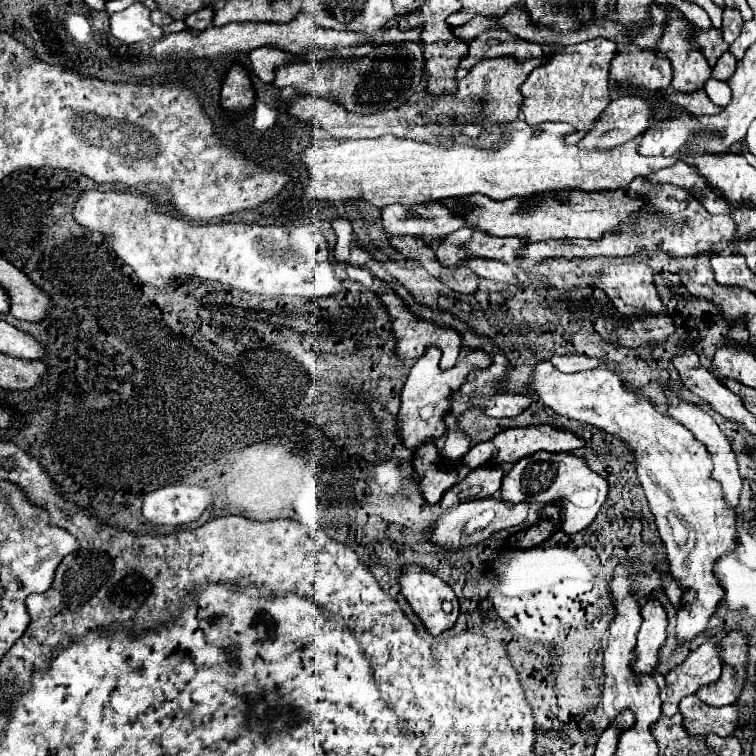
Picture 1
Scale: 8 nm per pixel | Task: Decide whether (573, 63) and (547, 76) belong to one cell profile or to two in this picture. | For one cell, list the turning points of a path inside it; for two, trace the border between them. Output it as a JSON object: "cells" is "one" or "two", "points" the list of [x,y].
{"cells":"one","points":[[565,78]]}

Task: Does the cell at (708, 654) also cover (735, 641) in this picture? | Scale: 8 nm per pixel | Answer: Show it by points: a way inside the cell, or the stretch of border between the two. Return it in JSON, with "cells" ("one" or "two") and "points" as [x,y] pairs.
{"cells":"two","points":[[695,695],[702,686],[712,685],[720,678],[723,662],[718,645],[720,640],[728,635],[728,630]]}

